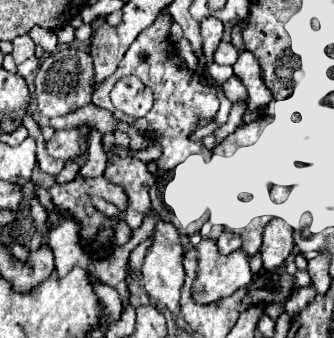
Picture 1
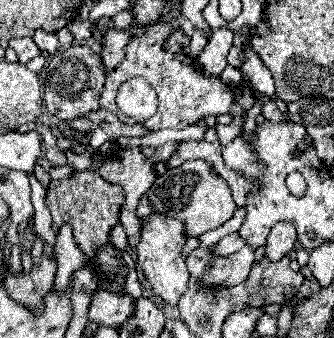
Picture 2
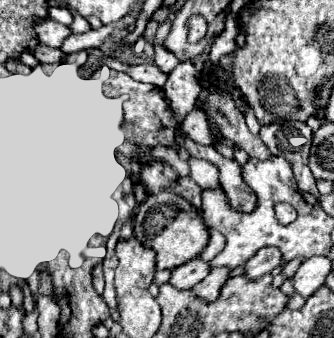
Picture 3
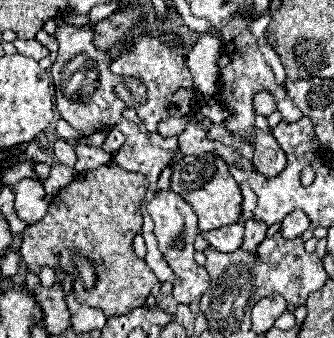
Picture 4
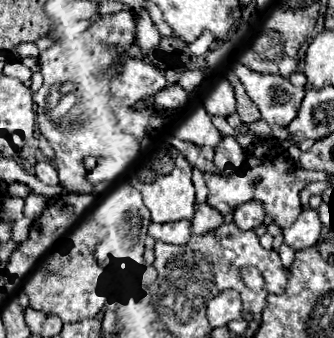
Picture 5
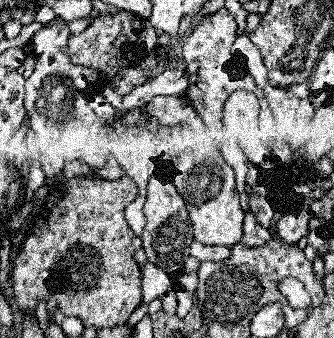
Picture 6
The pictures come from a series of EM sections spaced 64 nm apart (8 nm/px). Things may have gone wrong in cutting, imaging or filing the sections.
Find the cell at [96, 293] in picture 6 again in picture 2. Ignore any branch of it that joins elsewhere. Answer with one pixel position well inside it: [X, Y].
[90, 206]

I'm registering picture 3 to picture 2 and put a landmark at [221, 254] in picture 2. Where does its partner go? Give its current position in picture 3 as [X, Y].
[187, 284]

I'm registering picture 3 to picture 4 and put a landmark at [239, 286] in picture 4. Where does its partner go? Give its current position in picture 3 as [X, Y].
[193, 324]

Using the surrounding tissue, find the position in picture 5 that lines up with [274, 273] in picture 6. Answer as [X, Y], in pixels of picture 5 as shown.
[233, 257]

